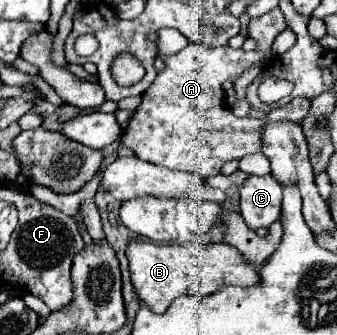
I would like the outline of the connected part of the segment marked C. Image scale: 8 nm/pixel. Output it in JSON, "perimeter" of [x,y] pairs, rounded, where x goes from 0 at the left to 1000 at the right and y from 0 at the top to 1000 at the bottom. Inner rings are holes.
{"perimeter":[[[736,525],[712,561],[712,639],[748,681],[795,681],[831,651],[837,555],[807,525]]]}

